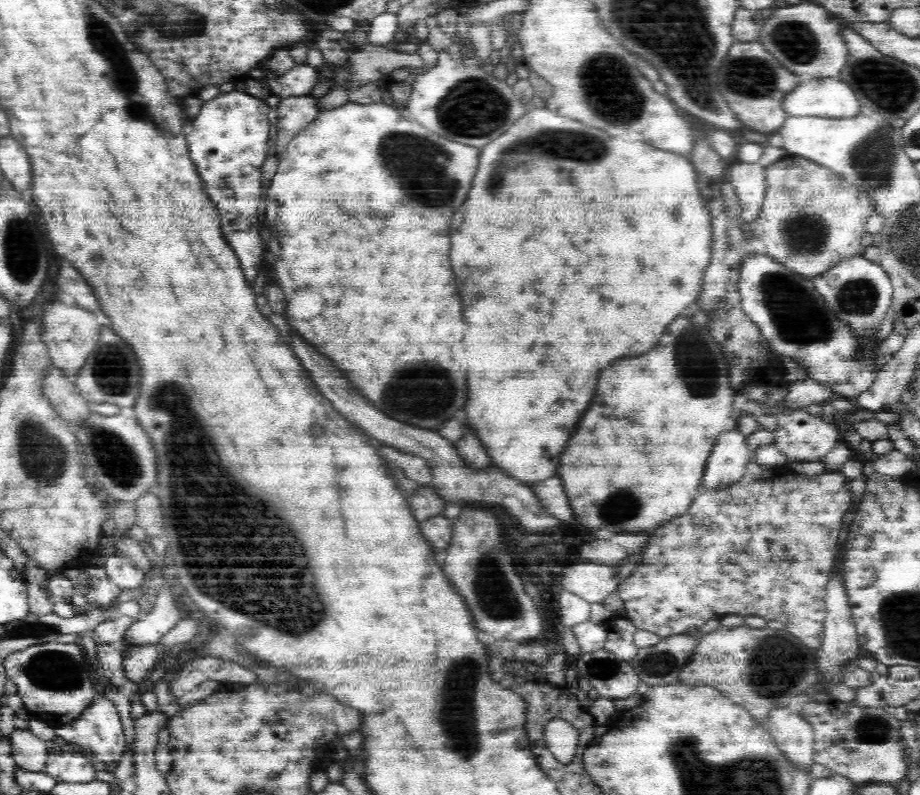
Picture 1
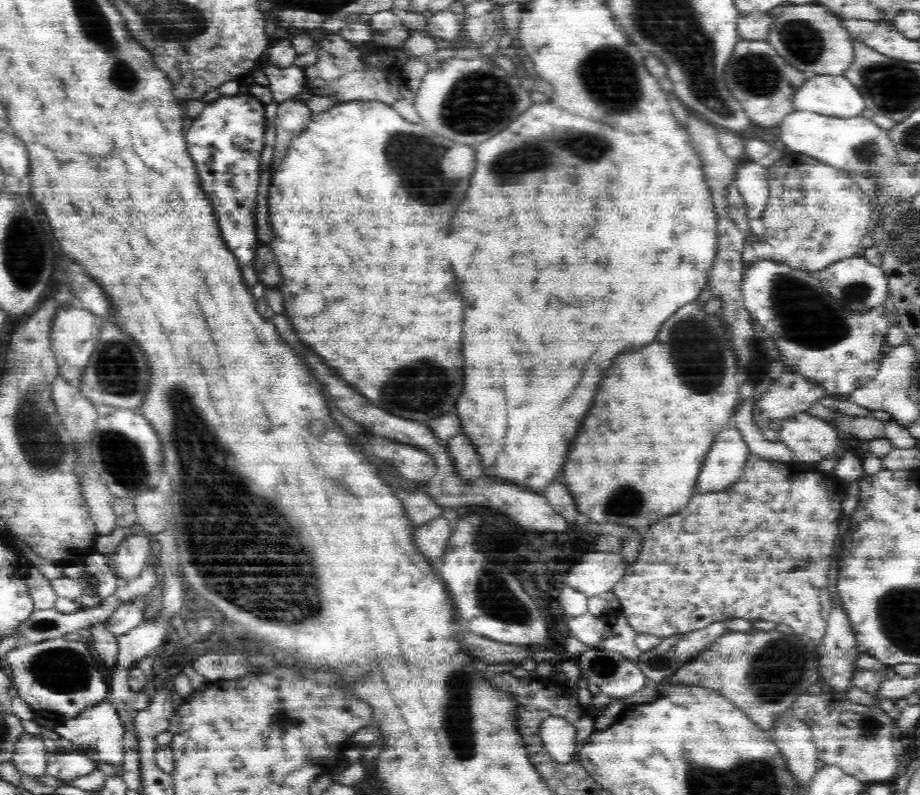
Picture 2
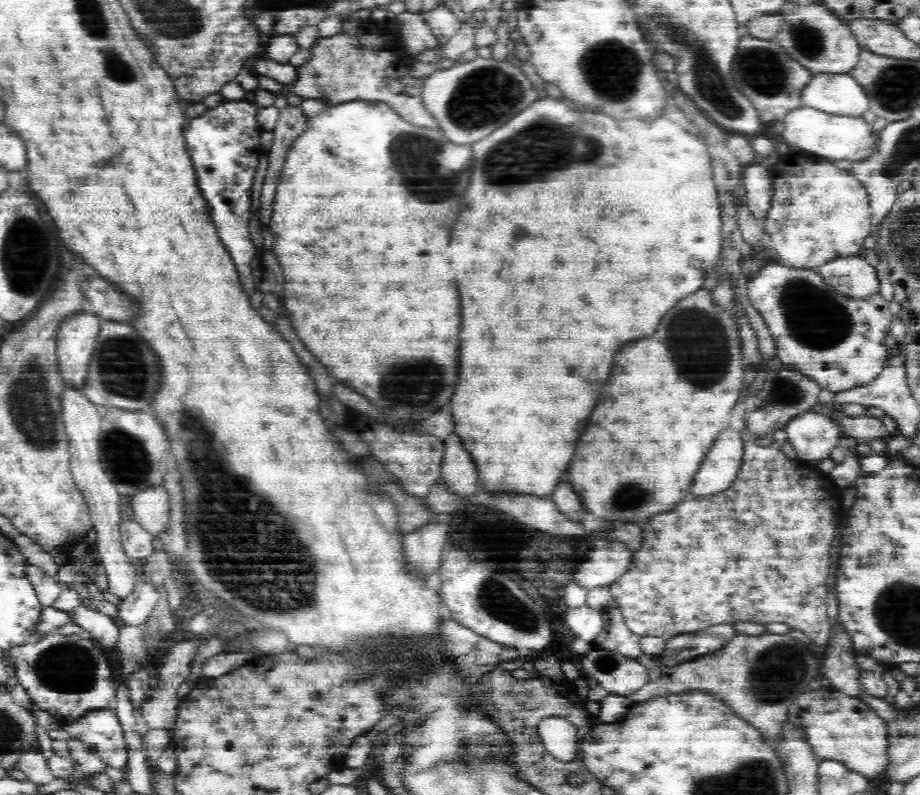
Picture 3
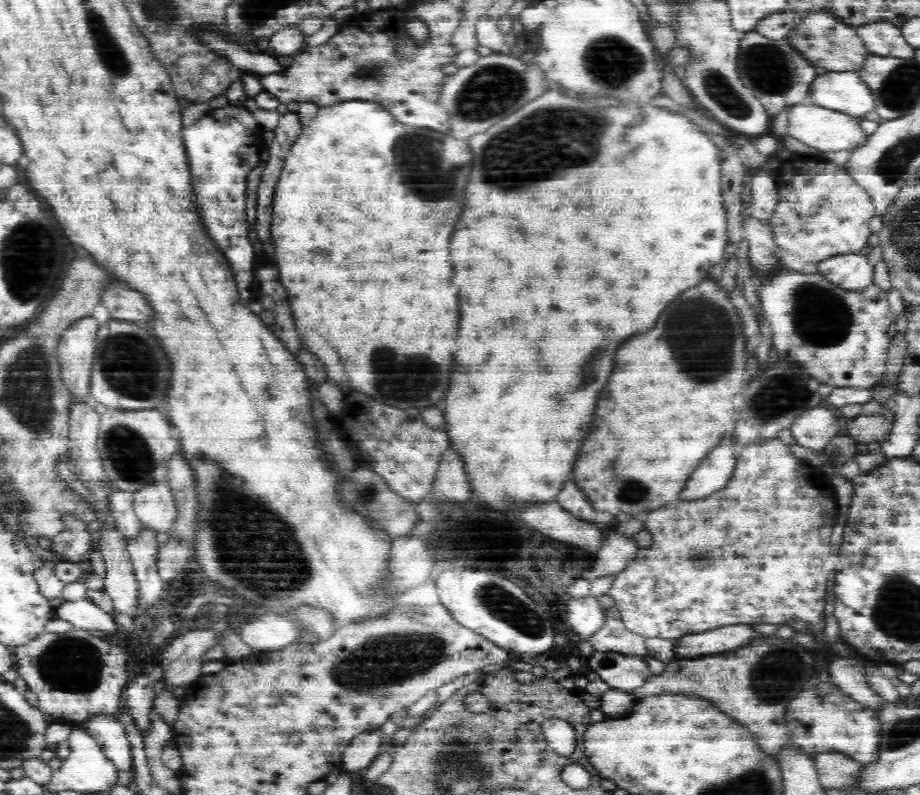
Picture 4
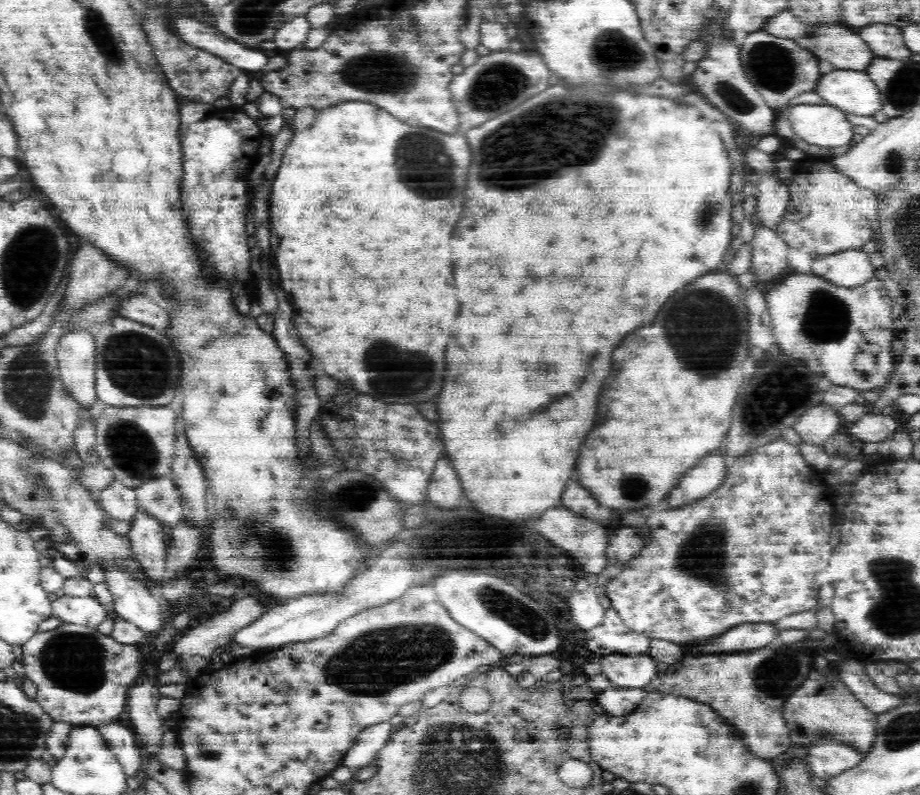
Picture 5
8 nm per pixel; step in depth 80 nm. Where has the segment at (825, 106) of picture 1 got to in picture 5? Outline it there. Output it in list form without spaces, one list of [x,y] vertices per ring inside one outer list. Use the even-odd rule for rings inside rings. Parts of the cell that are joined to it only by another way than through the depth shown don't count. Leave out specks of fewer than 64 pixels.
[[[825,68],[813,91],[824,104],[856,116],[872,116],[882,108],[877,83],[865,71]]]

